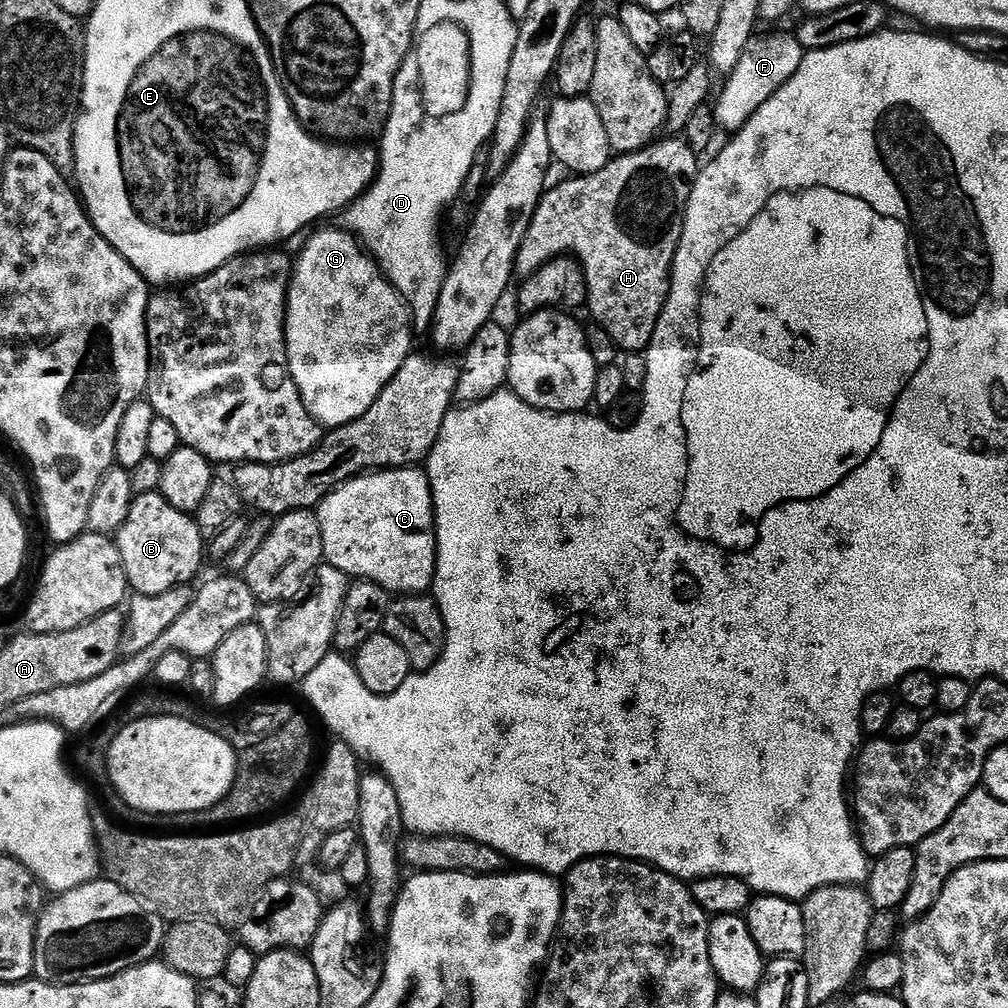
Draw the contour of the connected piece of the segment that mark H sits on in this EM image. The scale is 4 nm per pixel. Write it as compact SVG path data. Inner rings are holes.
M684 138L657 139L647 148L626 152L608 161L602 170L576 174L557 188L549 187L540 200L524 245L516 256L516 272L527 278L558 256L571 254L584 267L588 280L587 307L592 307L592 320L606 332L625 353L643 353L652 343L658 318L668 301L672 285L672 264L684 233L684 215L692 188L702 167L698 154Z

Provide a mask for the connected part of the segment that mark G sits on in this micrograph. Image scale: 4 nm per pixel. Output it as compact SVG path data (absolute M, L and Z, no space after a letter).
M328 228L325 232L310 237L308 245L301 250L300 260L298 256L294 264L292 283L288 291L288 319L286 321L288 365L292 370L292 377L302 394L304 404L312 411L312 416L328 430L340 428L343 424L349 424L358 418L362 418L362 414L366 414L366 410L370 410L370 406L374 406L374 402L378 402L382 390L386 390L386 386L394 378L394 374L398 374L402 362L406 362L406 358L411 356L414 351L414 345L412 345L412 336L414 337L412 311L409 310L408 303L404 301L404 297L393 286L391 280L384 275L381 265L365 251L361 241L351 232L337 228Z

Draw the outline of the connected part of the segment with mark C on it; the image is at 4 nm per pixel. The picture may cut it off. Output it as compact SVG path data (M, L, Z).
M405 466L402 468L389 468L369 472L363 476L355 476L331 492L330 495L321 500L315 509L315 514L320 519L322 526L322 546L324 547L324 560L332 564L338 570L342 570L349 578L361 580L372 580L388 589L392 594L424 594L433 587L436 578L436 511L432 501L432 487L428 481L427 471L420 466Z

